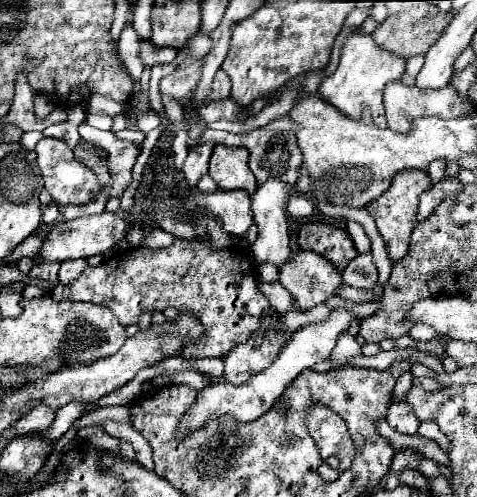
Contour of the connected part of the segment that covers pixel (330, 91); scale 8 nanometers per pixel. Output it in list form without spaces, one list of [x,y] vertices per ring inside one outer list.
[[[355,31],[345,39],[343,49],[341,49],[341,63],[339,63],[337,71],[319,85],[319,93],[325,101],[335,105],[343,113],[349,113],[353,119],[355,117],[361,119],[363,109],[369,107],[373,123],[377,127],[387,127],[387,121],[383,117],[385,115],[383,91],[385,91],[387,83],[403,79],[405,63],[407,61],[403,57],[397,57],[397,55],[389,53],[387,49],[383,49],[381,45],[377,45],[371,35]]]

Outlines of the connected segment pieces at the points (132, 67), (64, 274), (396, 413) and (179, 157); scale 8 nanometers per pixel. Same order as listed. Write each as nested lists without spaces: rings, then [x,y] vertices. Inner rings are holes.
[[[126,23],[121,32],[118,51],[128,72],[137,83],[140,84],[140,78],[144,65],[140,58],[140,39],[132,23]]]
[[[75,259],[75,261],[65,261],[61,263],[59,269],[59,283],[67,285],[69,281],[73,281],[75,277],[79,277],[79,273],[87,267],[87,259]]]
[[[393,403],[387,413],[387,423],[395,431],[405,435],[417,435],[417,429],[419,429],[419,419],[415,417],[411,405],[407,403]]]
[[[179,129],[173,139],[173,153],[175,153],[175,167],[181,169],[183,161],[187,157],[187,131]]]

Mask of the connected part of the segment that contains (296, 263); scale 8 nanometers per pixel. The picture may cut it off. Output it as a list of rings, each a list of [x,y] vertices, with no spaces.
[[[307,251],[293,255],[293,261],[279,271],[279,281],[297,299],[301,311],[309,311],[335,297],[343,285],[341,271],[333,263]]]

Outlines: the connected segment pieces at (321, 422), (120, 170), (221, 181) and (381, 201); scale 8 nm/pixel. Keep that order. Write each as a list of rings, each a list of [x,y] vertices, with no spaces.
[[[313,403],[311,409],[307,409],[305,425],[321,455],[321,479],[335,481],[343,471],[351,467],[355,457],[355,445],[345,421],[327,405]]]
[[[83,123],[79,127],[79,133],[89,143],[99,145],[99,147],[107,149],[107,153],[109,153],[107,163],[109,163],[111,183],[101,189],[101,193],[99,193],[99,197],[95,197],[95,201],[85,205],[85,207],[91,207],[91,209],[87,209],[87,213],[101,213],[105,209],[107,201],[111,197],[119,199],[125,193],[127,185],[131,183],[131,169],[133,169],[133,165],[141,153],[141,145],[121,141],[113,135],[113,131],[101,131],[101,129],[95,129],[87,123]]]
[[[217,145],[209,161],[209,175],[219,189],[243,189],[249,195],[255,193],[257,181],[247,165],[249,153],[245,147]]]
[[[409,169],[409,171],[401,171],[393,177],[393,183],[391,187],[379,197],[375,199],[367,211],[369,215],[375,219],[375,225],[387,245],[387,253],[391,257],[391,261],[399,261],[407,255],[409,251],[409,237],[417,225],[417,205],[419,205],[419,195],[423,191],[429,191],[431,189],[431,177],[421,171],[421,169]]]

